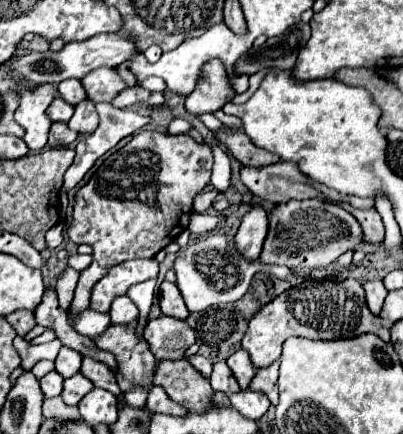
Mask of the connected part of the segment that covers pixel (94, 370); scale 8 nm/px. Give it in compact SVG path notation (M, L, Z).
M84 357L80 373L84 377L88 377L94 383L94 387L102 387L102 389L106 389L106 391L110 391L114 395L120 395L120 387L116 383L116 373L110 367L106 367L106 363Z

